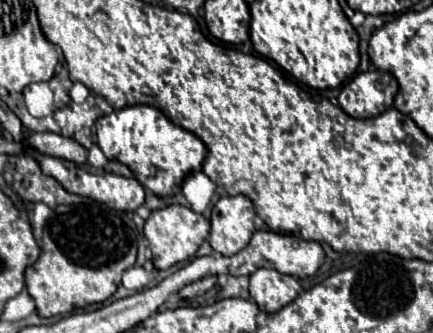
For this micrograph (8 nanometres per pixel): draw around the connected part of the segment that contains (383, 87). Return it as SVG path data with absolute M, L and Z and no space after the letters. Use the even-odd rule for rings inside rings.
M365 71L353 77L339 93L337 101L351 117L377 117L389 107L397 95L397 81L387 71Z

